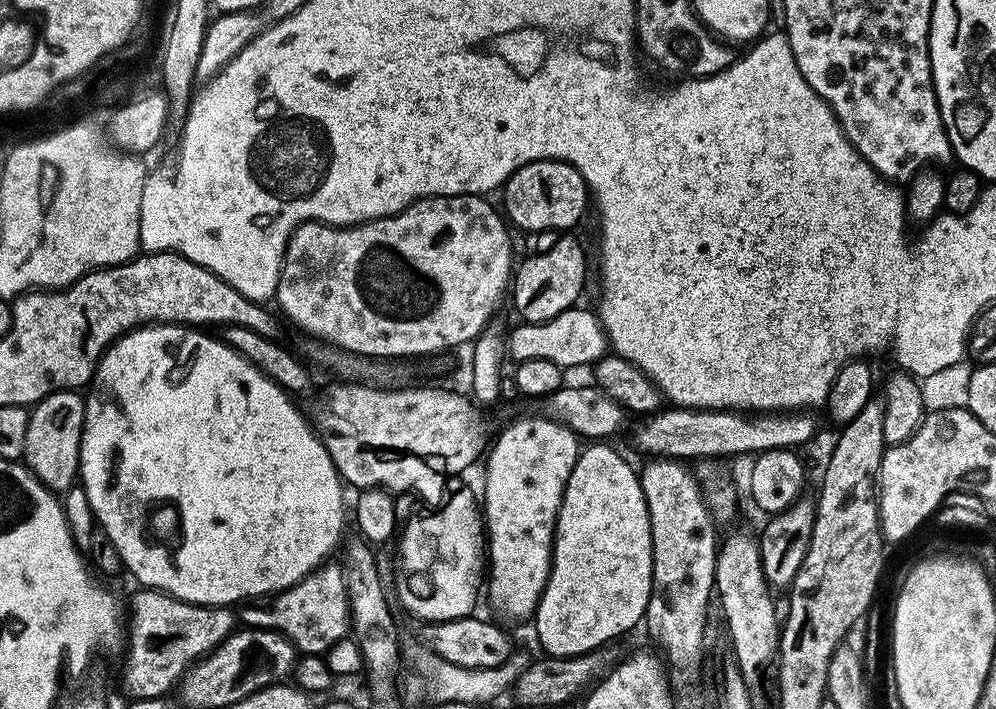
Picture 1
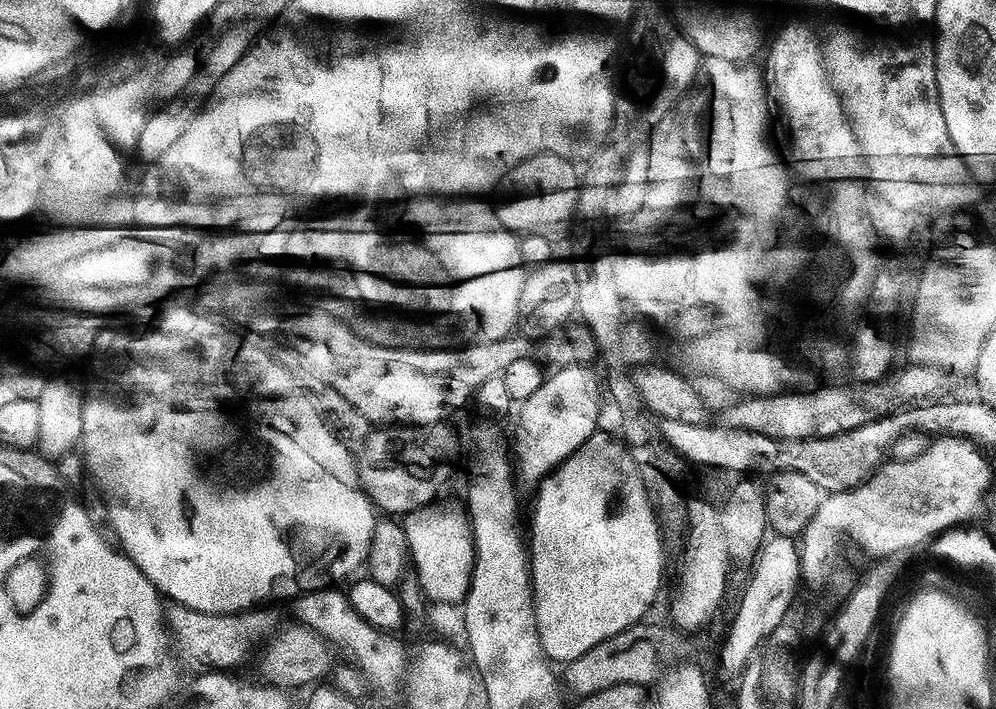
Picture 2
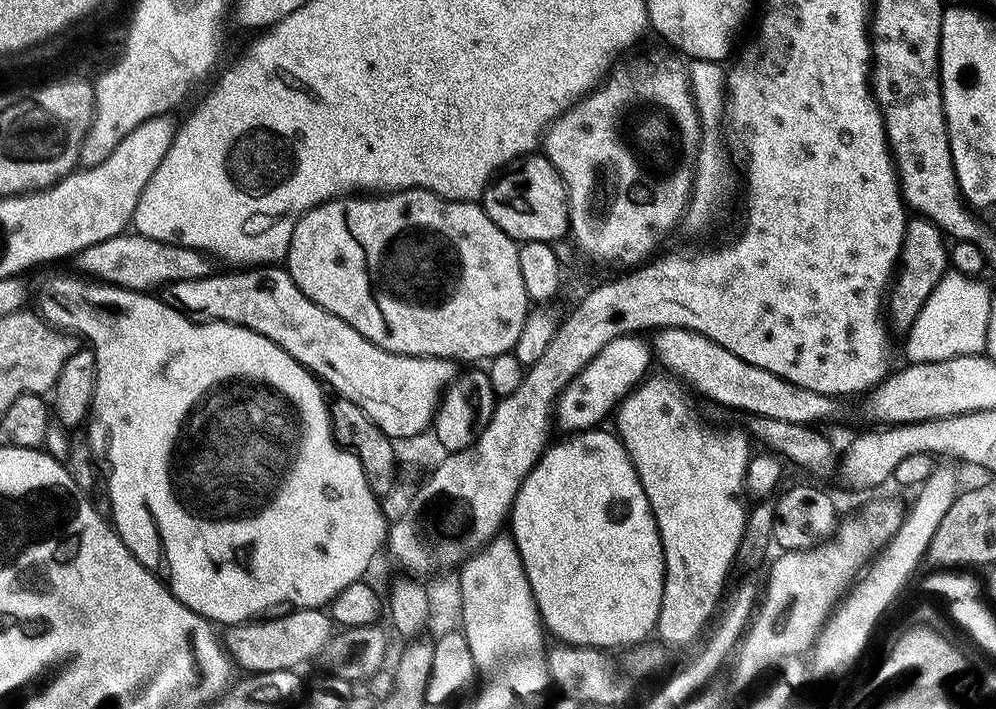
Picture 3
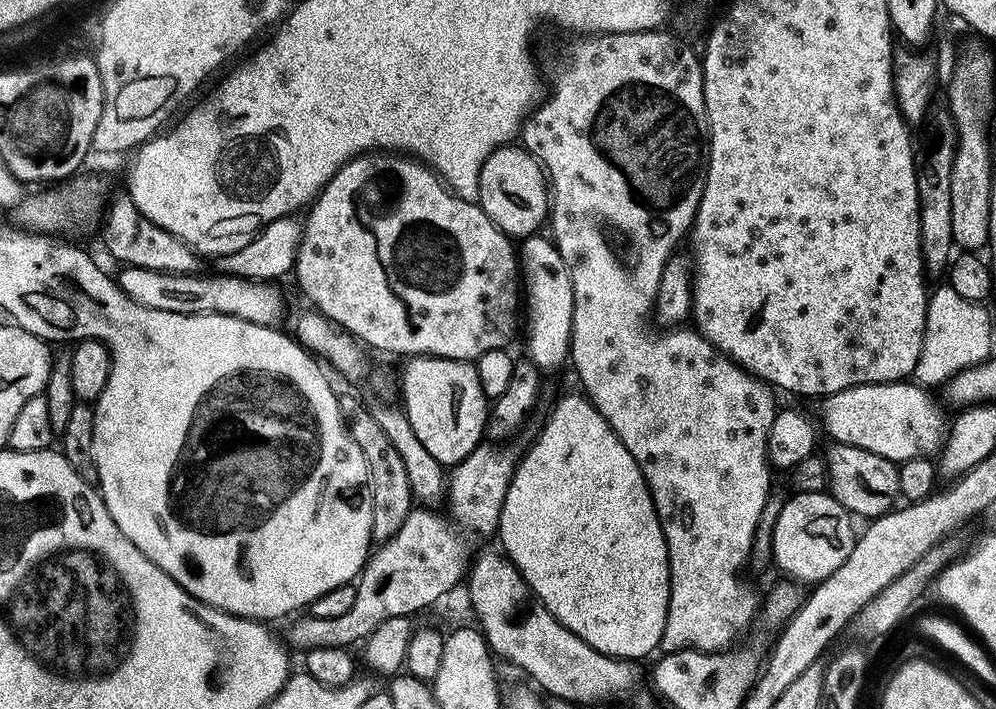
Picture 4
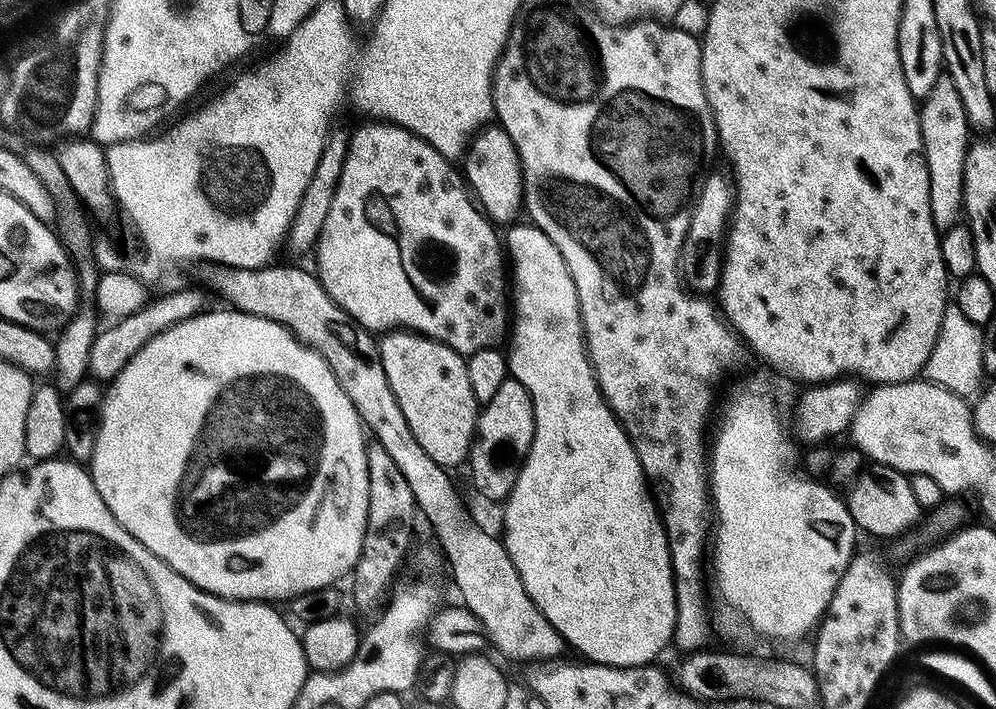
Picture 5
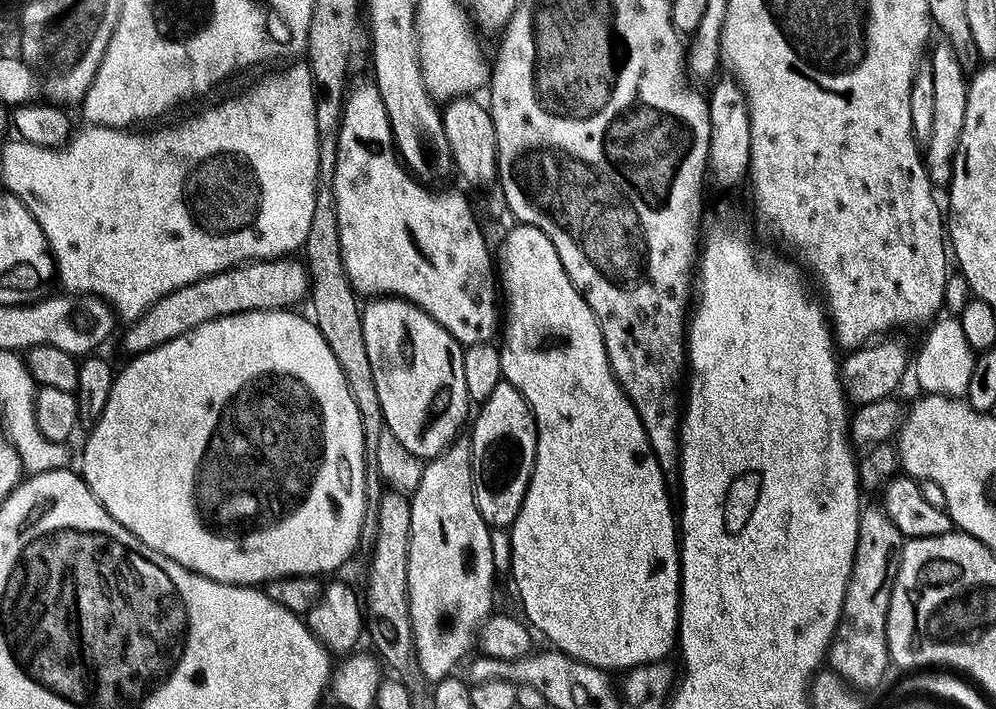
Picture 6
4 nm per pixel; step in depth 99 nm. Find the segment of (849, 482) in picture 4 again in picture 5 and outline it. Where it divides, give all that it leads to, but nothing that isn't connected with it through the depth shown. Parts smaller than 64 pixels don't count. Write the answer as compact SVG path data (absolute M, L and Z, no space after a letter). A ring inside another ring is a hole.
M885 464L870 468L862 471L846 492L846 503L857 529L872 536L898 536L910 531L919 522L922 509L914 490L910 490L909 477Z

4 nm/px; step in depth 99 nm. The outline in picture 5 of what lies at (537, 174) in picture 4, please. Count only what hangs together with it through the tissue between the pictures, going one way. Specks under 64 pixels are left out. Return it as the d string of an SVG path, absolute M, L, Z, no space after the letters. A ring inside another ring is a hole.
M485 126L472 137L472 142L462 157L462 175L475 203L489 220L497 225L507 225L519 217L516 215L521 215L524 203L524 173L520 170L518 150L504 128Z

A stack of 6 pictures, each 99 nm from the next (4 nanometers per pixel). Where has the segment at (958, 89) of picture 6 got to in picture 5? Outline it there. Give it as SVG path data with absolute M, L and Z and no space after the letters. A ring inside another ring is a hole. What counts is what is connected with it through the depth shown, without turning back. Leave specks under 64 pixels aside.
M946 74L940 76L918 111L924 161L927 164L927 177L930 178L931 217L936 230L945 232L959 223L963 213L963 172L970 145L970 127L962 100Z

